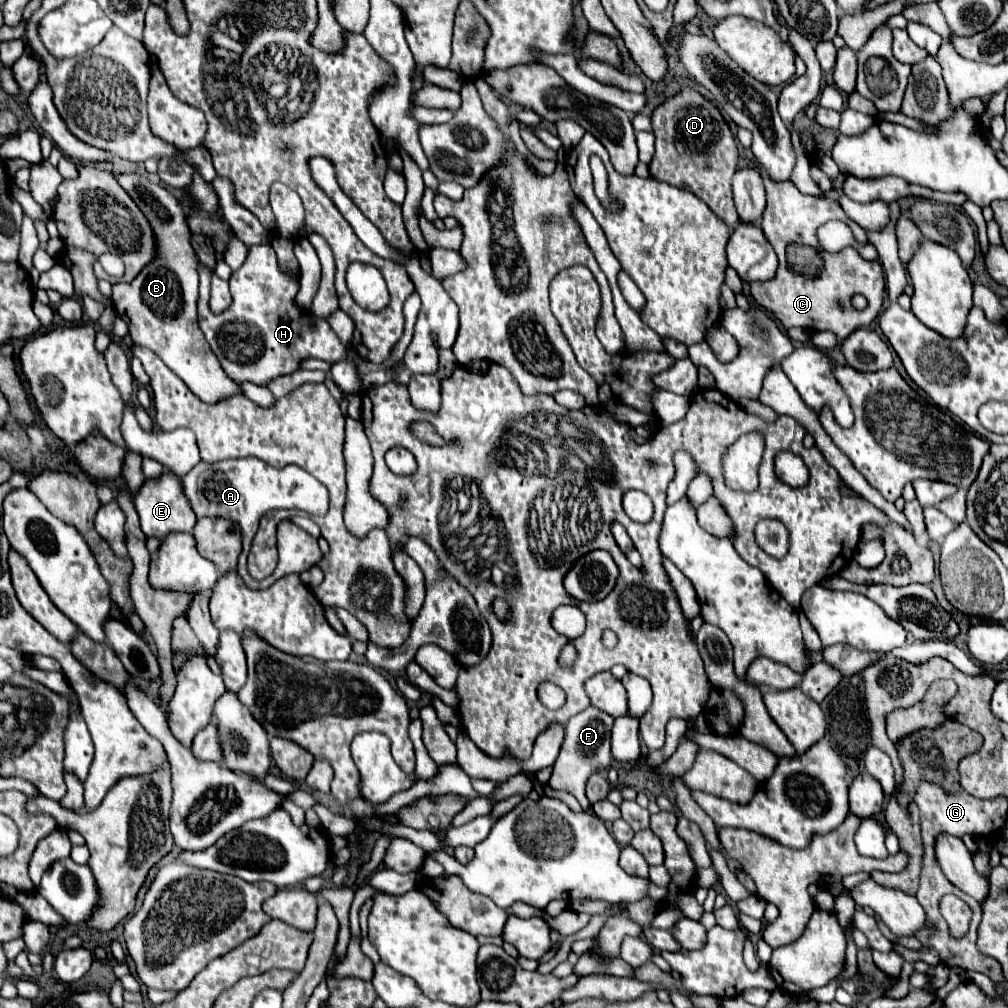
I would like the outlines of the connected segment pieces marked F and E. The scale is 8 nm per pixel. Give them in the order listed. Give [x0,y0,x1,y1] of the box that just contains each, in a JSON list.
[[549,706,613,810],[133,474,195,540]]

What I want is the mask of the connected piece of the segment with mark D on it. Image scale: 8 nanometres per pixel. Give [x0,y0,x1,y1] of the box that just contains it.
[649,86,741,228]

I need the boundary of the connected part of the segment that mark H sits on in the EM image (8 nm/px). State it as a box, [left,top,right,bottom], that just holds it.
[199,244,354,386]

